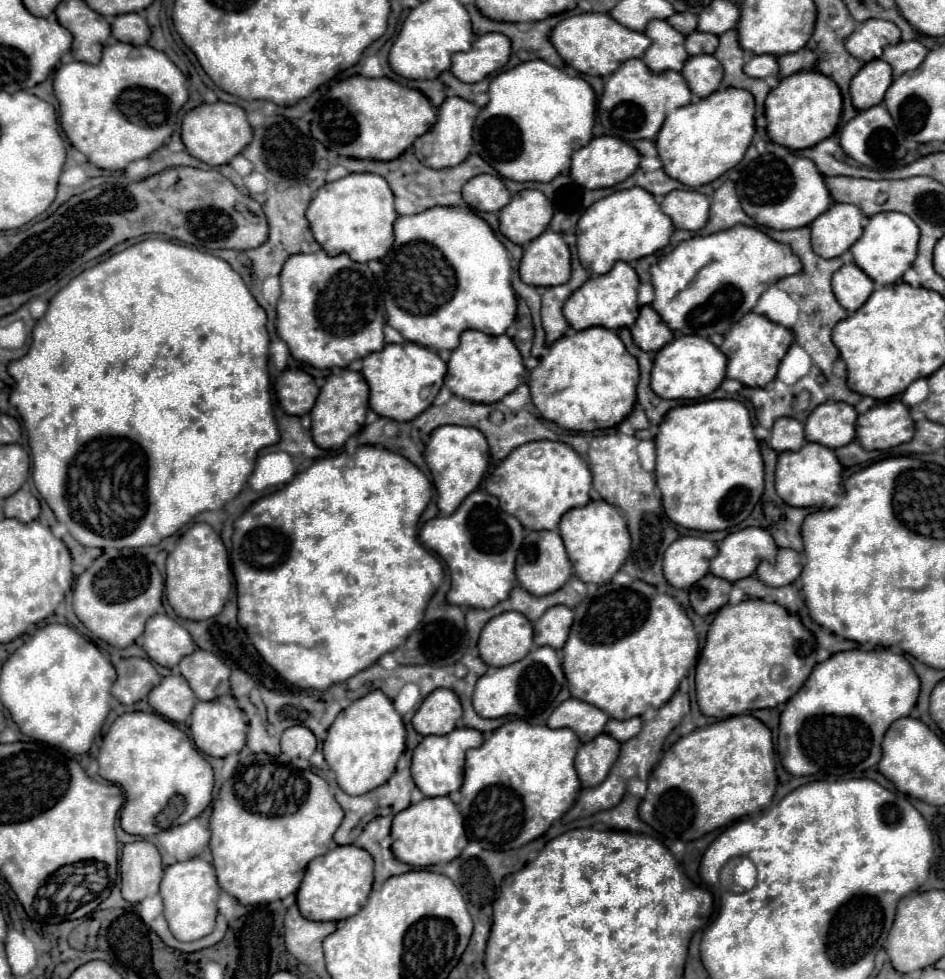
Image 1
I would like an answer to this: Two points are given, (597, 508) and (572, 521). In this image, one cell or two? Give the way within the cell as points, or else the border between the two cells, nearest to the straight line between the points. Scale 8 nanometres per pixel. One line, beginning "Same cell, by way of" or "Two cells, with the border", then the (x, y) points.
Same cell, by way of (600, 520), (575, 523)

